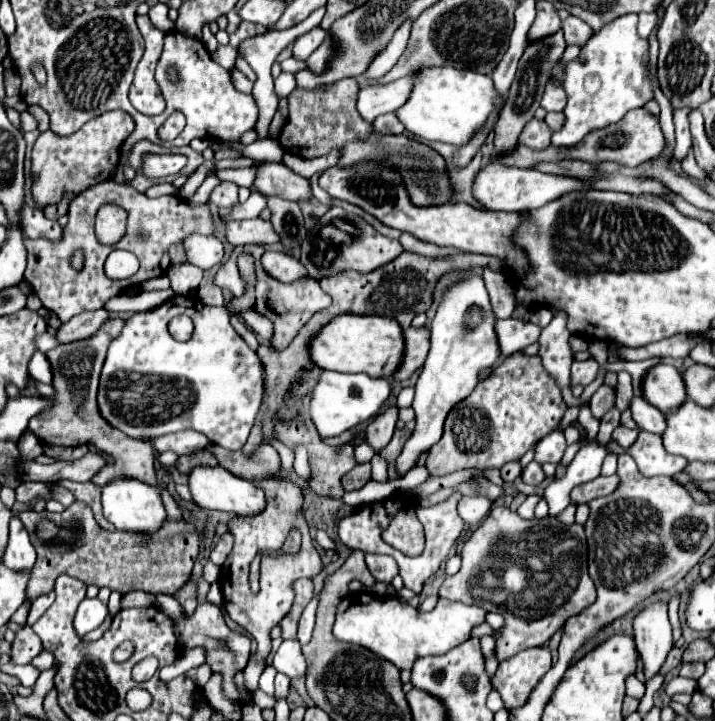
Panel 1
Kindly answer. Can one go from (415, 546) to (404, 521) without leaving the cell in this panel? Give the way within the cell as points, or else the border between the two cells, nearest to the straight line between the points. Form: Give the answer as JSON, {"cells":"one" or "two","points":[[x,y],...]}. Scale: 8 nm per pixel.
{"cells":"one","points":[[412,532]]}

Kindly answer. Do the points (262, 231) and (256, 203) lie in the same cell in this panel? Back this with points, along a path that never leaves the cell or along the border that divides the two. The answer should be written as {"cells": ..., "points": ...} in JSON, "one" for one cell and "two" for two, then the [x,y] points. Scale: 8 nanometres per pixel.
{"cells":"two","points":[[227,223],[232,221],[239,221],[259,217]]}

